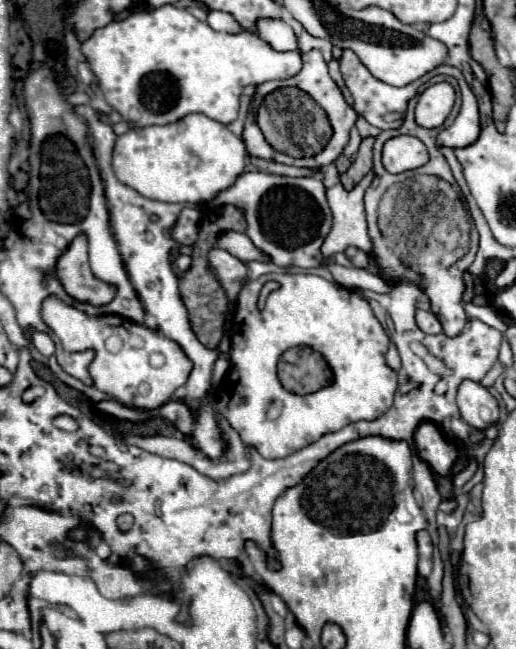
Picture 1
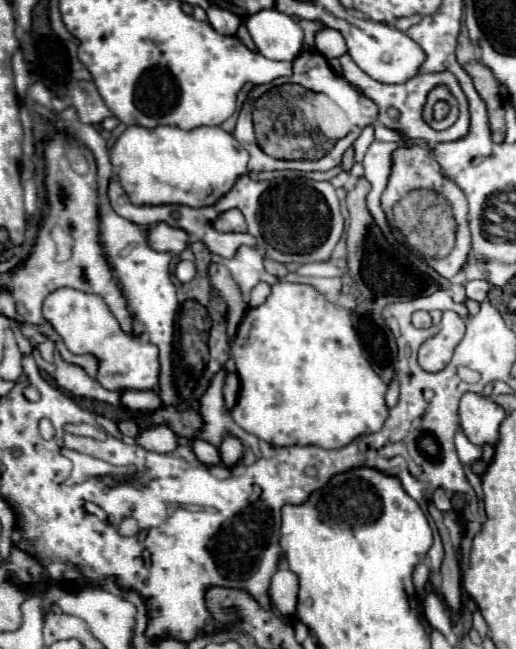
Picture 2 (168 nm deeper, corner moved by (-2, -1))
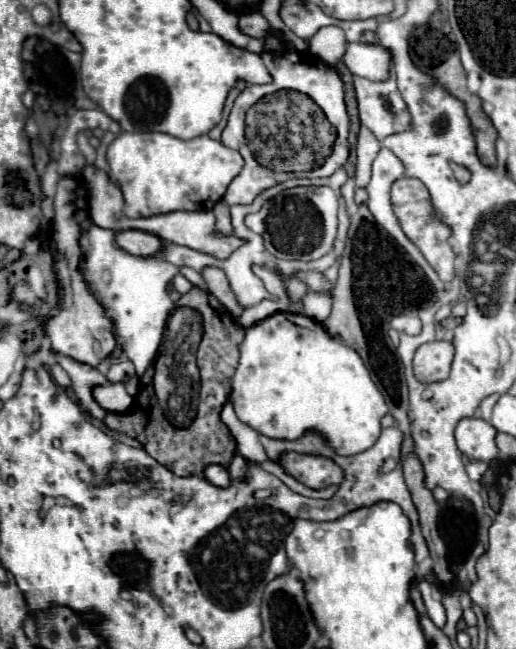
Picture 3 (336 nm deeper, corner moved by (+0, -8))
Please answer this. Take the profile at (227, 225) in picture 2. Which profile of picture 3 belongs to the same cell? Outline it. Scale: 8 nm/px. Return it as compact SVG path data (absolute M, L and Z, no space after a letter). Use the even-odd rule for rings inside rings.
M220 200L214 206L214 216L216 216L216 230L220 234L232 234L232 226L230 226L230 212L228 212L228 204L224 200Z

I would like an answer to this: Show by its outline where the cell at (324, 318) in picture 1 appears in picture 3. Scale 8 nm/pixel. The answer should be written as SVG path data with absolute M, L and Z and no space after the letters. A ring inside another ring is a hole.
M278 312L246 328L246 336L240 344L240 360L232 376L230 402L234 404L236 416L244 424L268 438L296 440L312 428L320 432L342 456L368 450L378 440L380 420L388 412L384 396L380 396L380 390L372 384L358 352L330 336L318 322L290 312Z

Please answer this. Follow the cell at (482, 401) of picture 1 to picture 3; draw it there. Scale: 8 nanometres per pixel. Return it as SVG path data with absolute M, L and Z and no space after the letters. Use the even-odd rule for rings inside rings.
M464 418L456 426L456 444L458 444L458 448L460 448L460 452L464 454L466 460L478 460L478 462L496 460L498 458L498 448L496 448L494 436L496 436L496 430L480 418Z

